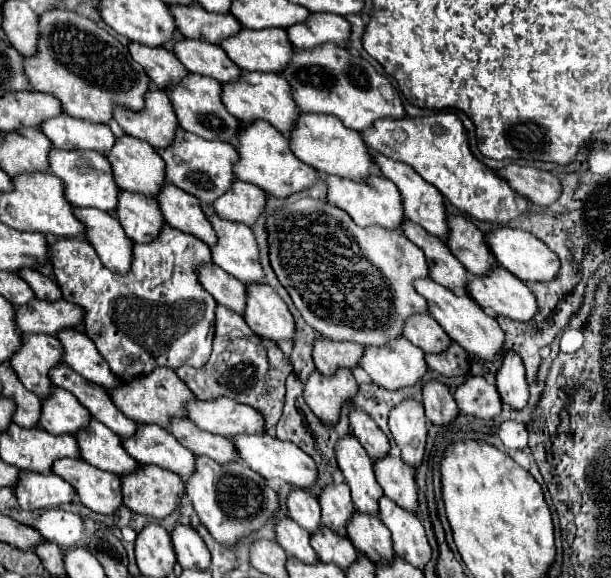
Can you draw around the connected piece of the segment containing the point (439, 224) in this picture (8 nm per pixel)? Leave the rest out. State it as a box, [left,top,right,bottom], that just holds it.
[374,154,446,238]

